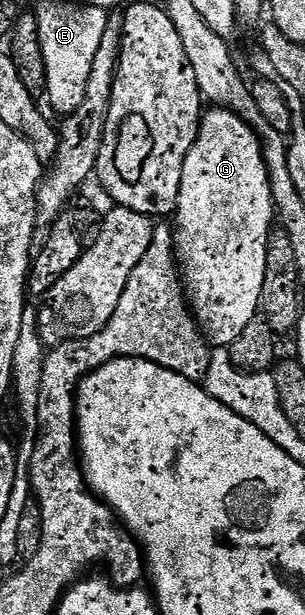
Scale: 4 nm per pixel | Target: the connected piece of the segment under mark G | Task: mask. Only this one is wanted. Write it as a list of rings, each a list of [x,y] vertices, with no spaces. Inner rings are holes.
[[[215,106],[202,117],[199,125],[199,136],[193,142],[193,146],[185,158],[185,166],[181,174],[179,207],[176,208],[173,213],[173,221],[174,220],[176,224],[174,224],[173,228],[173,235],[175,237],[175,258],[177,267],[181,273],[181,279],[191,314],[194,316],[195,323],[198,324],[200,332],[207,337],[212,345],[230,346],[237,338],[241,338],[241,330],[245,330],[245,326],[249,326],[249,322],[253,322],[253,318],[260,311],[263,287],[265,286],[265,250],[267,249],[267,239],[277,220],[275,199],[271,193],[271,187],[269,186],[267,163],[263,157],[263,146],[259,142],[259,135],[256,134],[236,112],[230,112],[228,108]]]

